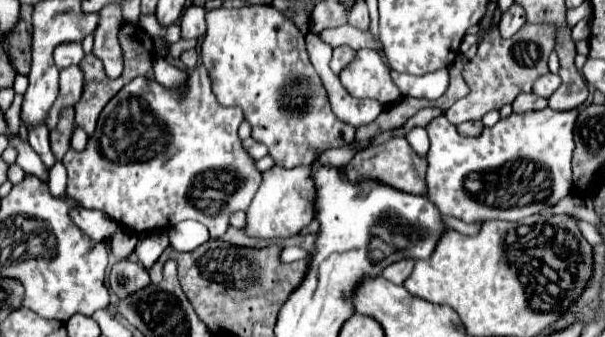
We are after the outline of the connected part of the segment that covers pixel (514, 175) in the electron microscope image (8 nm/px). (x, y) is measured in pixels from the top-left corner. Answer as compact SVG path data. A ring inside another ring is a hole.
M550 107L540 111L512 113L500 119L494 127L484 127L478 137L462 137L456 127L444 117L432 119L426 125L430 137L428 151L428 197L444 215L452 215L462 219L464 223L486 221L486 219L504 219L518 221L534 213L548 213L548 209L570 193L572 169L570 159L574 151L574 119L578 109L574 111L552 111Z

